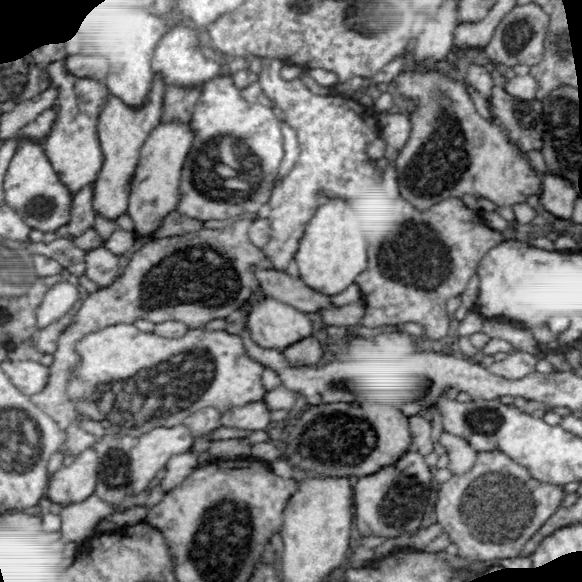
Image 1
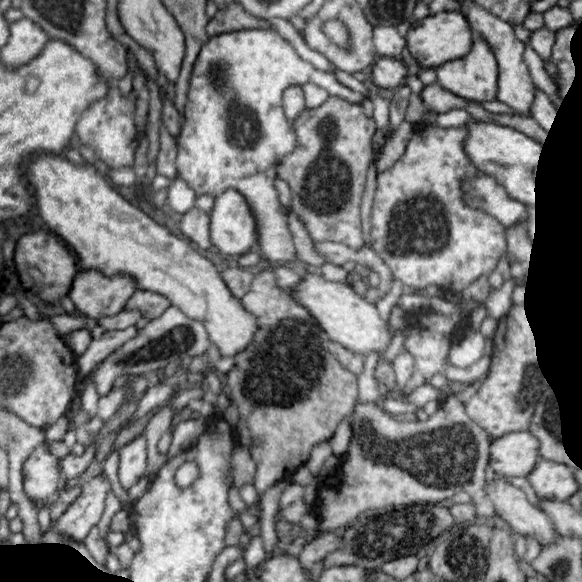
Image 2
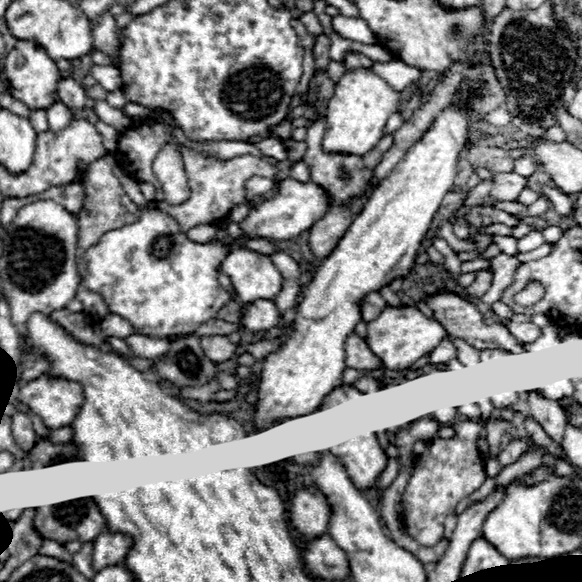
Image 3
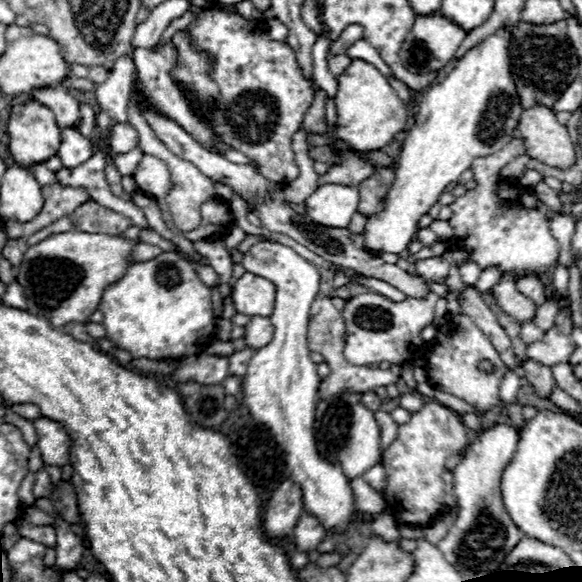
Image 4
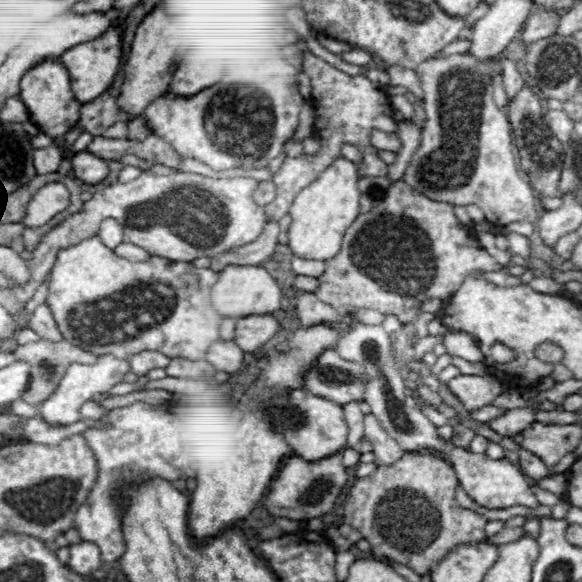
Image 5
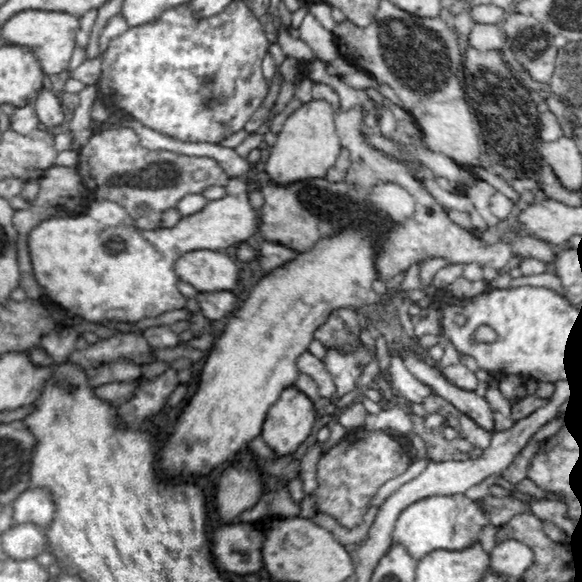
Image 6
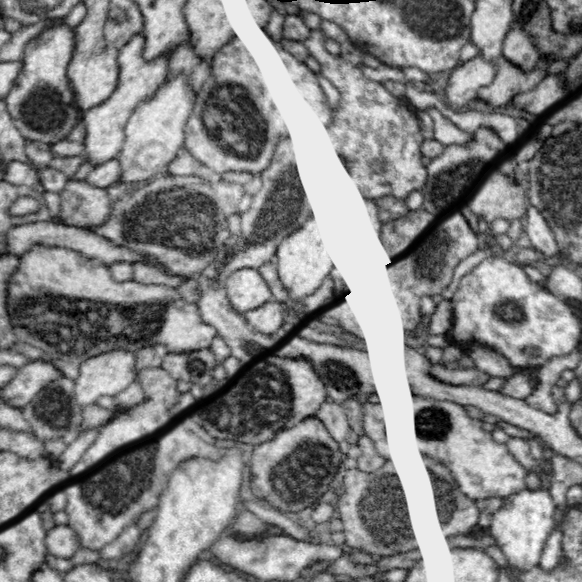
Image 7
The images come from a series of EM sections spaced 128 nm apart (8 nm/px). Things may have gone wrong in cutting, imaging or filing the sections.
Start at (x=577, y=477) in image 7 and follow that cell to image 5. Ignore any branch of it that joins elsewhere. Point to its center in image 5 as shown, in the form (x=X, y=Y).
(x=531, y=465)

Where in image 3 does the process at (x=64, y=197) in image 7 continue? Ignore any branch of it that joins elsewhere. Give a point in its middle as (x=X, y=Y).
(x=70, y=92)

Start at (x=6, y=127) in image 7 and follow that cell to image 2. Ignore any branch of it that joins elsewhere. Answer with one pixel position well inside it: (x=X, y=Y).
(x=443, y=1)

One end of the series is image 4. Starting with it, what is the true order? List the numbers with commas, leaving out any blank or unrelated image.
4, 3, 6, 2, 5, 1, 7

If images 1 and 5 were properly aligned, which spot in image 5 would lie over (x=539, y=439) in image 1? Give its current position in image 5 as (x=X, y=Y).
(x=467, y=464)

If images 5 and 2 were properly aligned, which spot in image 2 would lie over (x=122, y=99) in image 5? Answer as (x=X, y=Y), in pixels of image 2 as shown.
(x=443, y=113)

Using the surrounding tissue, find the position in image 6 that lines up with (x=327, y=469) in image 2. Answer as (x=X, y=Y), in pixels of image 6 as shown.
(x=456, y=190)

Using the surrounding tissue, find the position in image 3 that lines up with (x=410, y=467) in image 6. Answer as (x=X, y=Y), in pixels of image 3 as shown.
(x=487, y=473)

